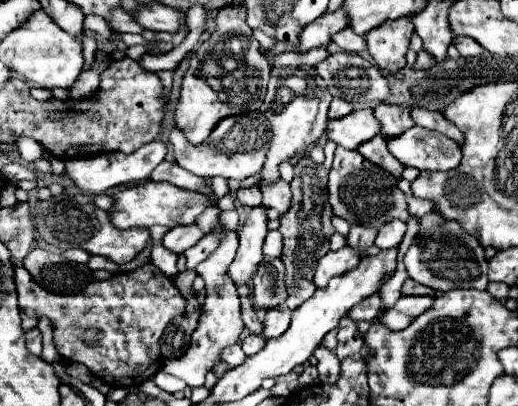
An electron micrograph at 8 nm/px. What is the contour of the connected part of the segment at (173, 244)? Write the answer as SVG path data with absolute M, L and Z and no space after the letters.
M193 223L187 227L173 227L161 241L161 245L177 255L185 253L185 249L193 247L203 237L203 231Z

